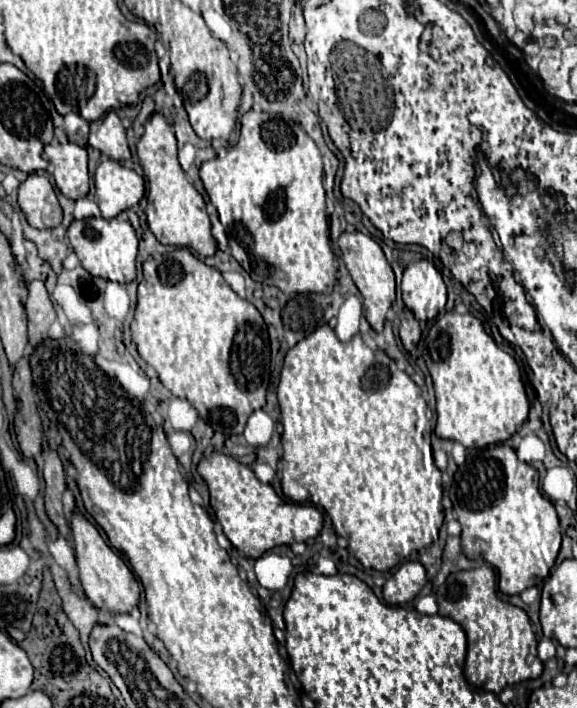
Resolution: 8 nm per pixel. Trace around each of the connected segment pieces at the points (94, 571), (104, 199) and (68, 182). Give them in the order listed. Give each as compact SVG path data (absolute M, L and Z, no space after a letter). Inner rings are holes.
M73 509L71 519L71 535L73 535L73 549L79 569L79 581L85 591L85 595L97 605L111 613L129 613L139 603L139 583L135 581L135 575L125 565L125 561L103 541L97 527L89 523L77 509Z
M103 161L95 171L97 205L105 219L137 205L145 195L145 179L119 161ZM143 185L143 193L141 193Z
M49 143L42 157L55 167L52 175L59 191L69 199L89 192L88 153L75 143Z

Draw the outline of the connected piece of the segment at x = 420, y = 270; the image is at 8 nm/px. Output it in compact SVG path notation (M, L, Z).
M425 259L405 267L401 293L403 303L415 313L419 321L435 319L447 301L447 287L441 273Z

